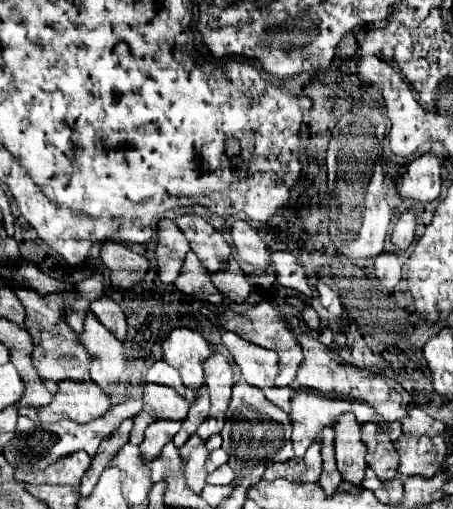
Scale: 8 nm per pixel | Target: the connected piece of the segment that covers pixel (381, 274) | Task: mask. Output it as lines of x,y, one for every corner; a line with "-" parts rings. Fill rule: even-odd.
382,253
374,259
376,263
376,271
374,271
374,277
388,289
388,291
394,291
394,287
400,283
402,275
400,275
400,261
396,255
388,255
388,253

